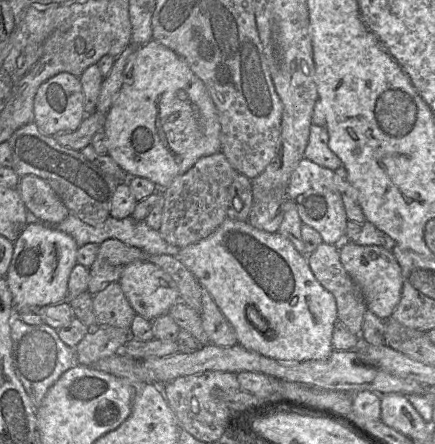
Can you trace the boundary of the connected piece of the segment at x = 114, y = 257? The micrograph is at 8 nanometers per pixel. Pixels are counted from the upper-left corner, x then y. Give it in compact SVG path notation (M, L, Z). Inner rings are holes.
M110 238L99 245L93 265L89 268L88 290L95 295L108 284L118 281L125 267L136 261L148 261L148 255L138 247Z

